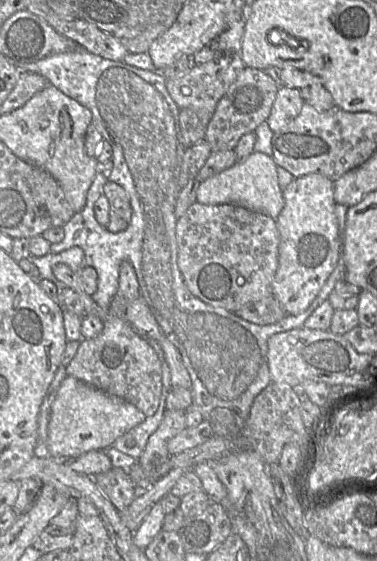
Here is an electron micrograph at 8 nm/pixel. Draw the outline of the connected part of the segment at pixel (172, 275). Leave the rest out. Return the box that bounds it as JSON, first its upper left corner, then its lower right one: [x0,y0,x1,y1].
[17,47,348,439]

